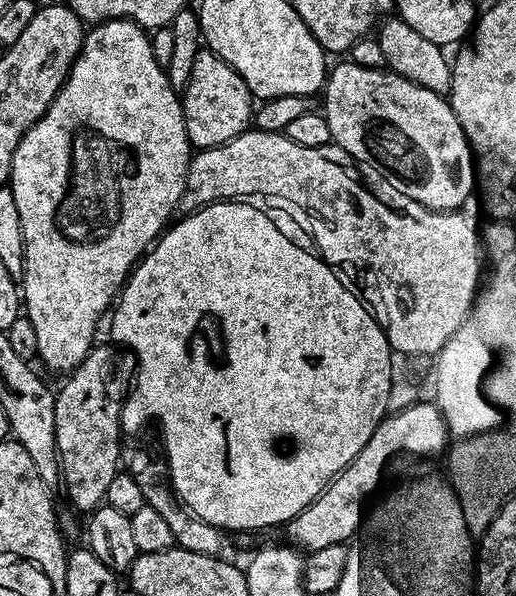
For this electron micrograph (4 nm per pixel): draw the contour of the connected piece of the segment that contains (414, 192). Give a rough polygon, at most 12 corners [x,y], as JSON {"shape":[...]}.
{"shape":[[339,64],[333,143],[427,209],[464,208],[473,150],[442,92]]}

